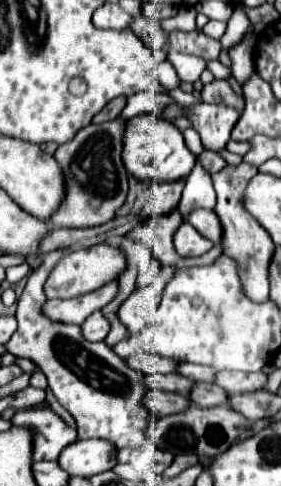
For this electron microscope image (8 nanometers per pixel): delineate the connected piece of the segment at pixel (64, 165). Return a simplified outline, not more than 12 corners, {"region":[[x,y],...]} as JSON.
{"region":[[127,121],[83,127],[55,151],[65,205],[47,223],[117,217],[129,181]]}

